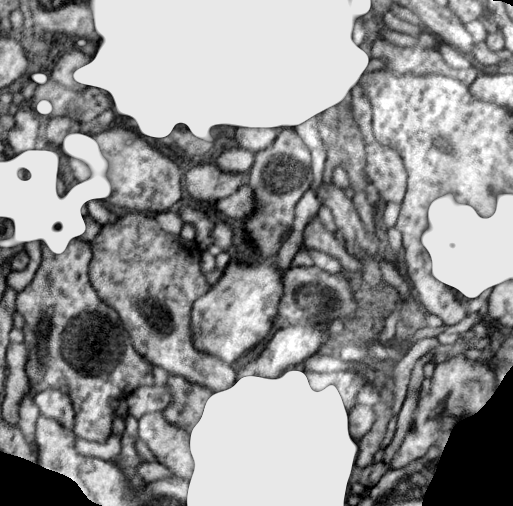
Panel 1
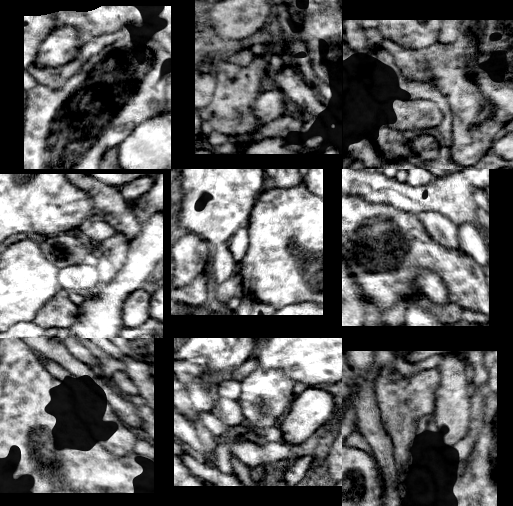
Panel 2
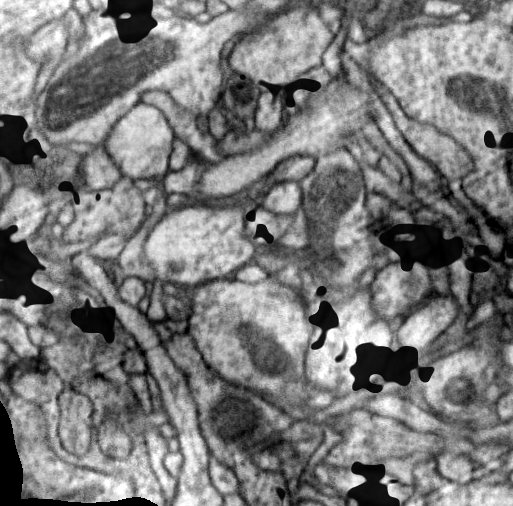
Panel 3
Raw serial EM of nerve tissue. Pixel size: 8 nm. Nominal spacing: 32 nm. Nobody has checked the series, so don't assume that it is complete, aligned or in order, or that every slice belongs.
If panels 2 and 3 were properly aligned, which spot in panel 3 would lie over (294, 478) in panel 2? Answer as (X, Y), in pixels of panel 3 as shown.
(489, 310)

